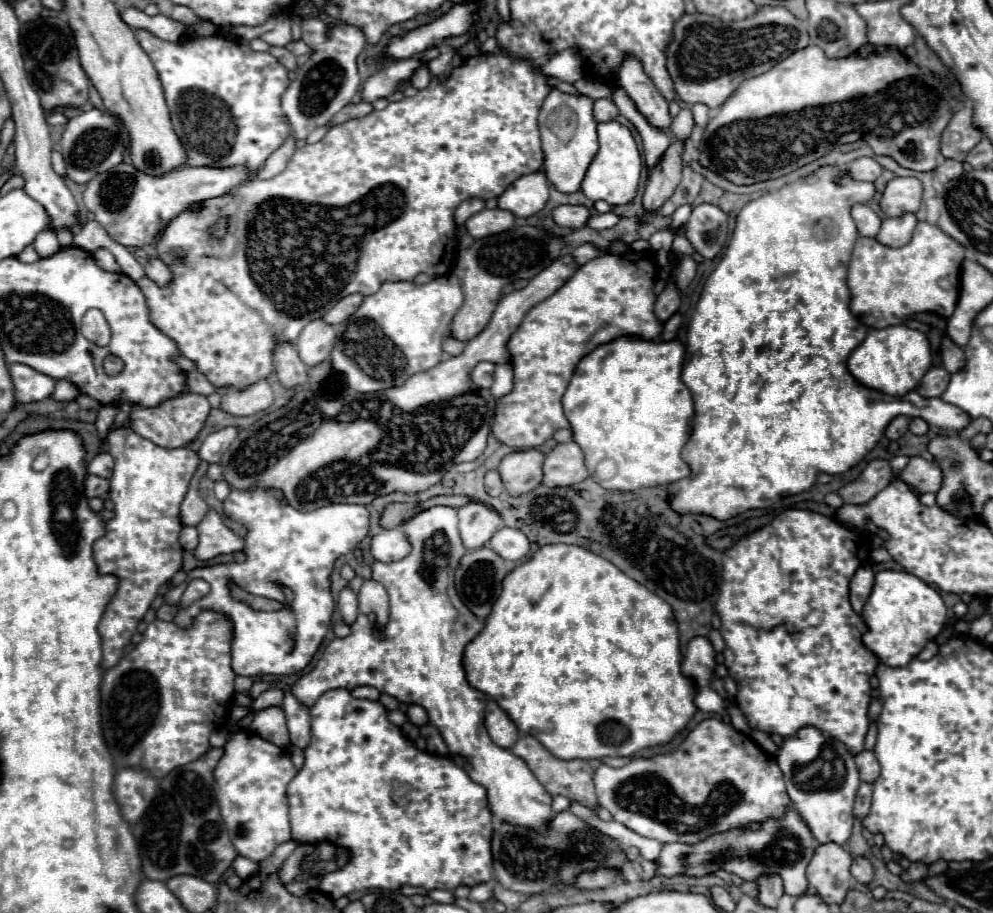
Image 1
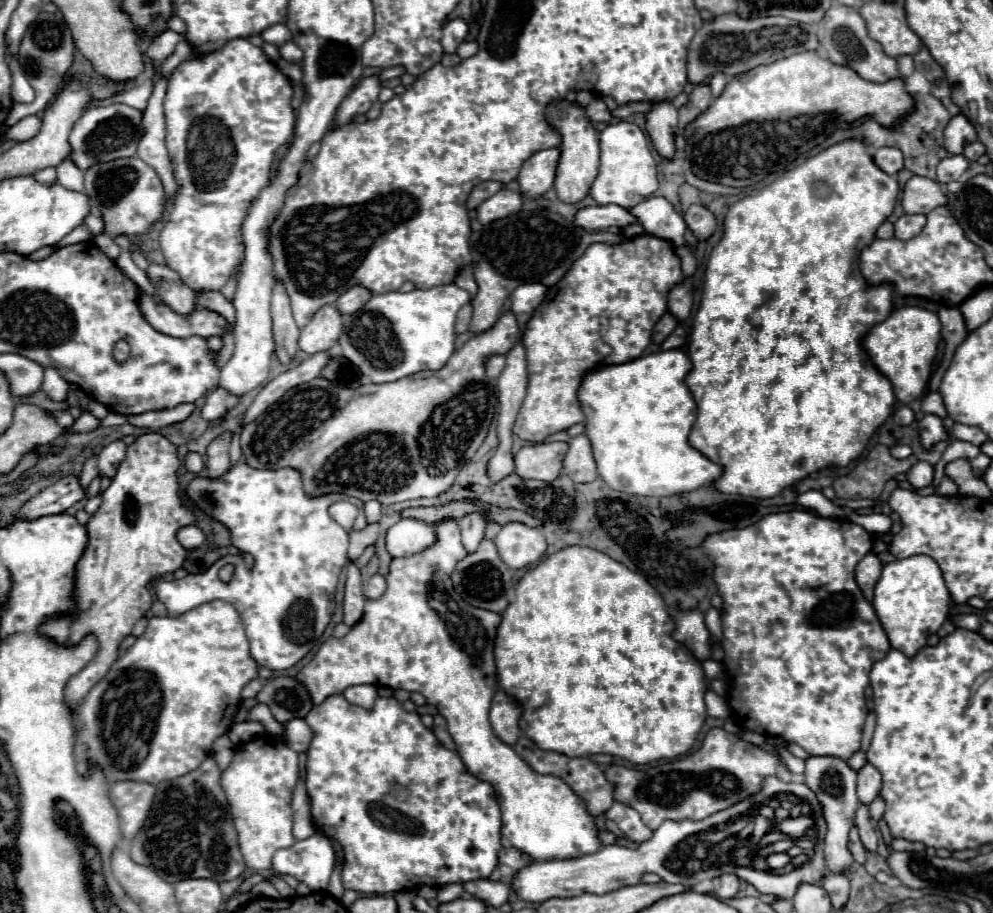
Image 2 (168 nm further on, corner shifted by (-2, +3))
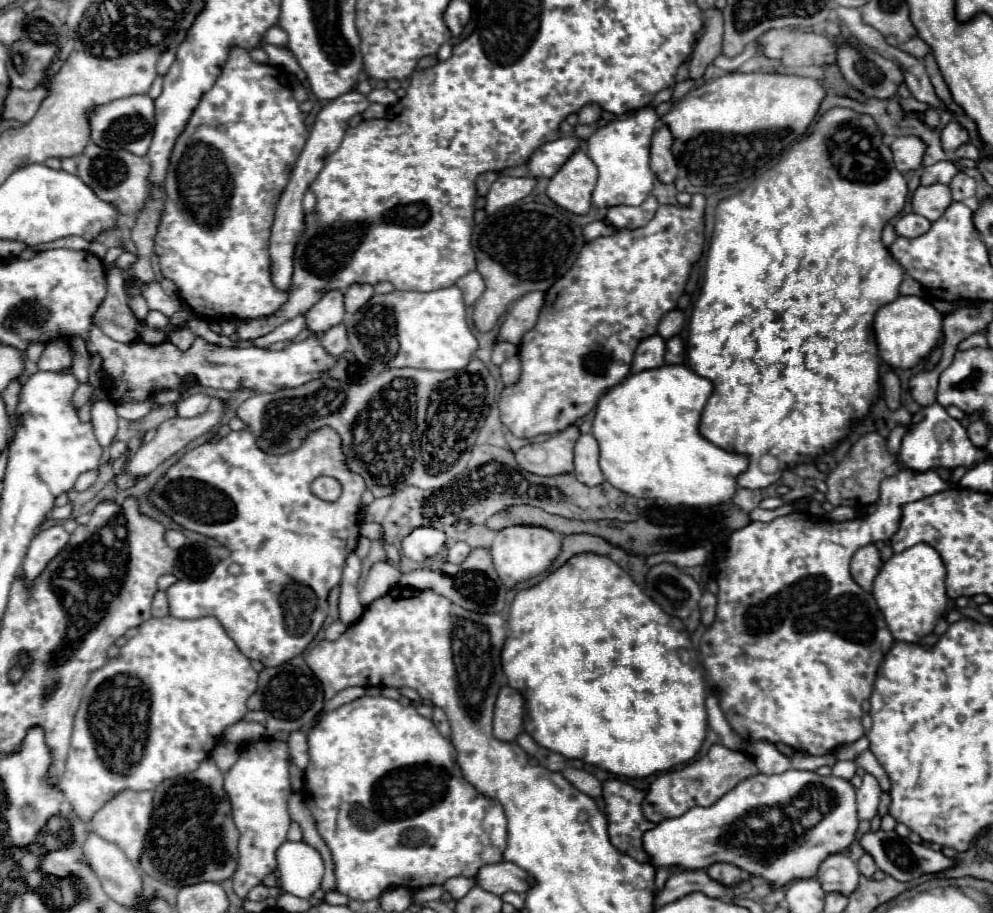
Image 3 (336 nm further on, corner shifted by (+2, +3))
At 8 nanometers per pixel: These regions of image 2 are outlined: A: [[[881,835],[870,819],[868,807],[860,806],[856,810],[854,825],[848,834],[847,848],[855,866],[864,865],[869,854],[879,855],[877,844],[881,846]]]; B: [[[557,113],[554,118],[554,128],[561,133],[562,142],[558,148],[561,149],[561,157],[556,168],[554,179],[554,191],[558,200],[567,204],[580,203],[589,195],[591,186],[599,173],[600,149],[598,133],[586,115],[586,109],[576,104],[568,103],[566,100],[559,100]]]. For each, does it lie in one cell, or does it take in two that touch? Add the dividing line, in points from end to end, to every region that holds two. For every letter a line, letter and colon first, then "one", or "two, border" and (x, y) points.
A: two, border (854, 824), (861, 845), (869, 853)
B: one

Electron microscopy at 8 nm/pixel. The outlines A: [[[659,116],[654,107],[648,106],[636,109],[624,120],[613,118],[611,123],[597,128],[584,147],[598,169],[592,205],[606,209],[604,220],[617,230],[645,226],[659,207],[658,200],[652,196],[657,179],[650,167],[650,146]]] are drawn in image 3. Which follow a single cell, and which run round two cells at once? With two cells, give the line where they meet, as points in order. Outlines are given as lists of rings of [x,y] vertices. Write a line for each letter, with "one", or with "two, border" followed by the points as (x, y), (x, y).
A: two, border (651, 195), (649, 194), (634, 206), (620, 204), (612, 205), (606, 209)

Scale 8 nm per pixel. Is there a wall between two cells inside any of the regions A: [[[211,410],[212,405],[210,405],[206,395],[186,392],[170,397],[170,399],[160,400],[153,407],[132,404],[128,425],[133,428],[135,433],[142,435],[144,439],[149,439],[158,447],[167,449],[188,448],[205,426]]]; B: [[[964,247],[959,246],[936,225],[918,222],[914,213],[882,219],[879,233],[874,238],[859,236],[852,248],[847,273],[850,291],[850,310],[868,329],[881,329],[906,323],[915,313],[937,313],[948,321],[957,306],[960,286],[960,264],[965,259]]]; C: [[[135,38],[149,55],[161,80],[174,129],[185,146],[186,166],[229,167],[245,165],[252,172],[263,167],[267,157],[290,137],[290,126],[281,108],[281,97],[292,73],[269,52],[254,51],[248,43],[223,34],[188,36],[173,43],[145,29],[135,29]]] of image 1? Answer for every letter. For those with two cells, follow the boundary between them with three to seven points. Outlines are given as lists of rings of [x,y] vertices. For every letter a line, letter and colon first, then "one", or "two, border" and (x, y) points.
A: one
B: two, border (917, 221), (912, 235), (901, 246), (886, 246), (874, 238)
C: one

